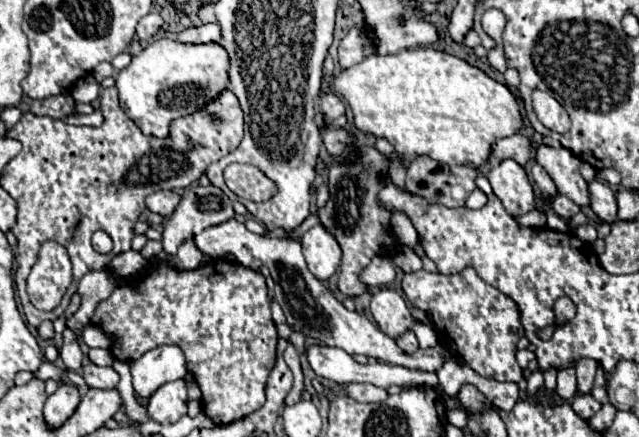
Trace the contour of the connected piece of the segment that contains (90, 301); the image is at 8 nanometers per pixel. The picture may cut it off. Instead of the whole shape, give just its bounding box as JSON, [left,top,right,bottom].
[67,271,125,334]

